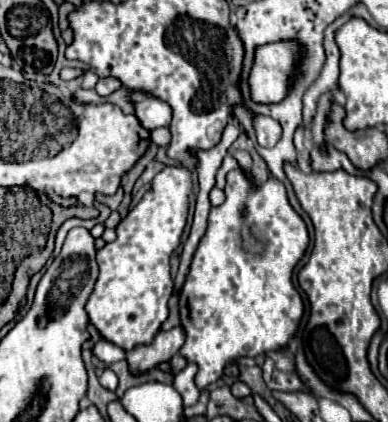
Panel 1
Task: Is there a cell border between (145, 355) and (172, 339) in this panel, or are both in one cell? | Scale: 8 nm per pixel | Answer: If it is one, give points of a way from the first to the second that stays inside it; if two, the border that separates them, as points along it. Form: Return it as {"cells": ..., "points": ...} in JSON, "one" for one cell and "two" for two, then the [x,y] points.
{"cells":"one","points":[[152,355],[166,344]]}

